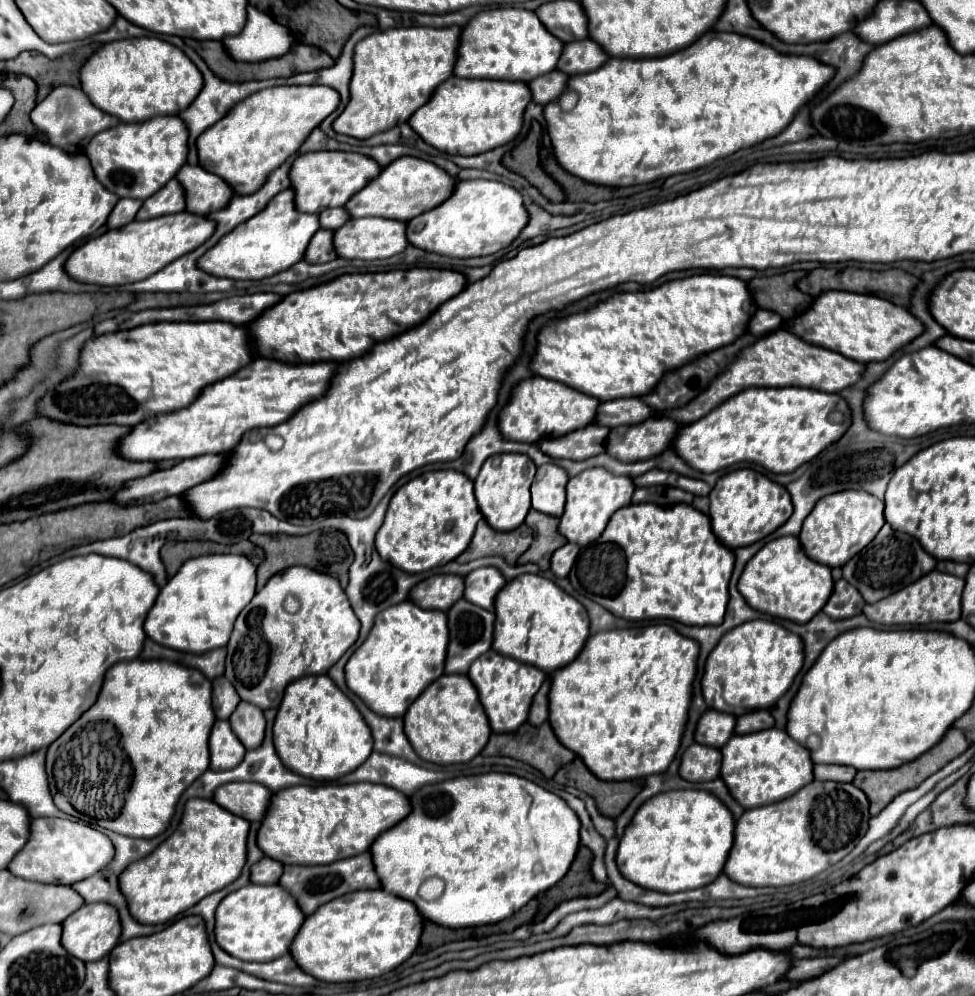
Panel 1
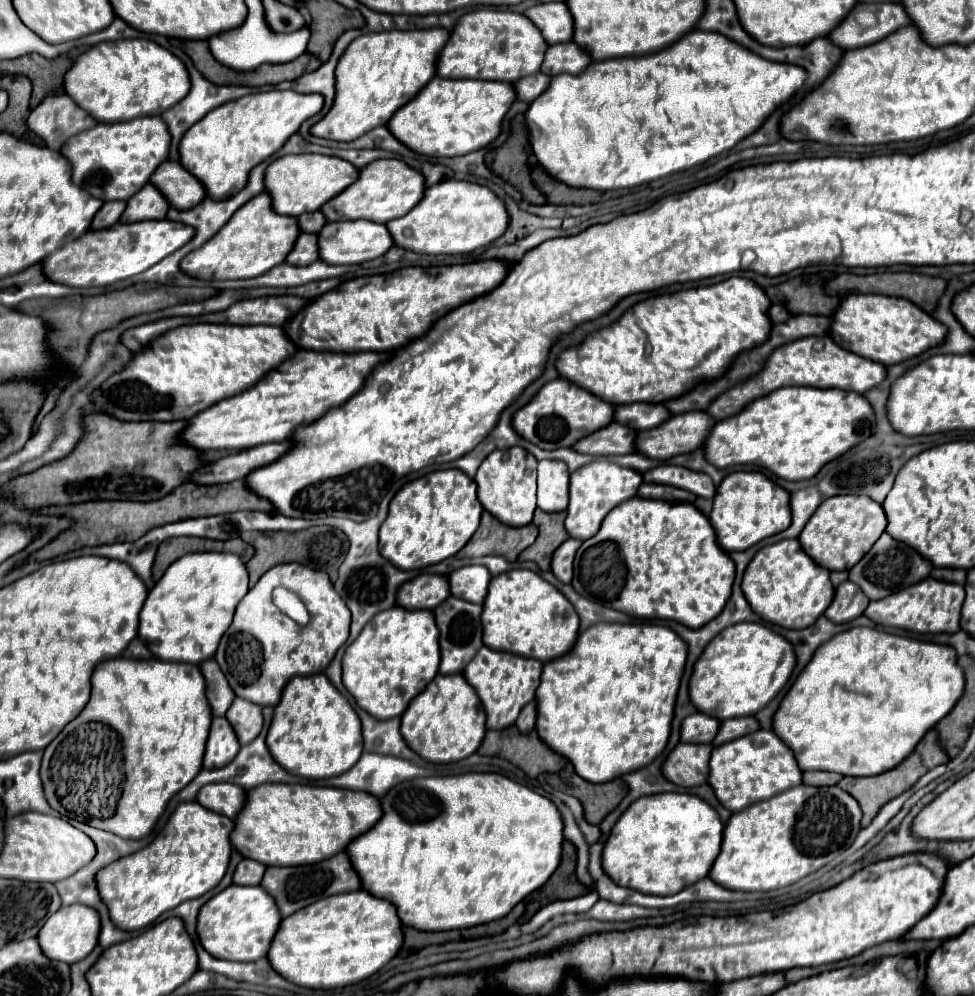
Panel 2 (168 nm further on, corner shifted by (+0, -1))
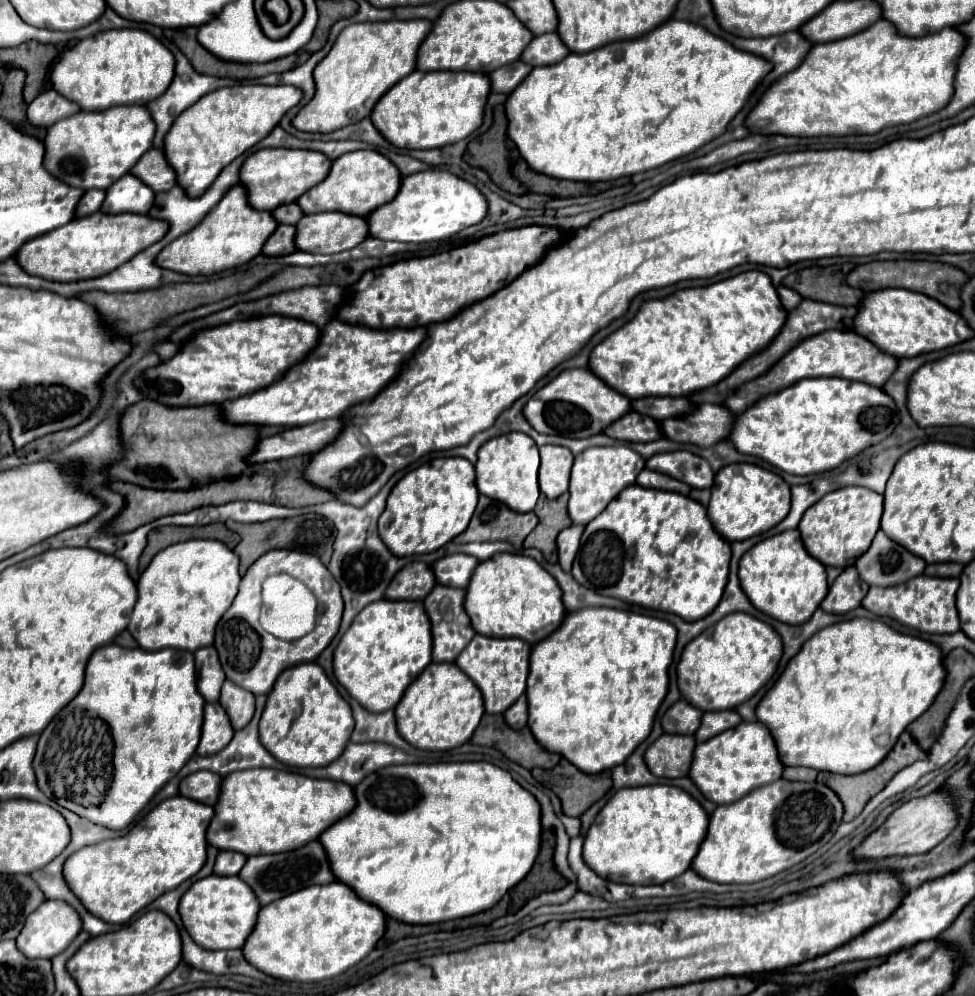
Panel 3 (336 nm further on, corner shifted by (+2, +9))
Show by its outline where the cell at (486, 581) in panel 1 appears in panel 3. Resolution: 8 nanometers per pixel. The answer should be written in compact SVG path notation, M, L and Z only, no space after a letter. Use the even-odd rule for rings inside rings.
M451 554L433 564L433 574L437 576L439 584L453 588L467 588L477 564L479 560L475 556Z

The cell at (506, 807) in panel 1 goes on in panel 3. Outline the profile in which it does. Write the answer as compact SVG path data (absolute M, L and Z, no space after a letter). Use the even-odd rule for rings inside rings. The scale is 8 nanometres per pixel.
M441 762L441 764L403 764L393 768L381 768L373 772L373 776L367 776L361 780L361 784L355 786L357 796L357 808L353 816L347 816L345 820L339 820L325 832L321 838L321 844L325 844L325 850L329 852L329 860L333 860L333 870L337 872L337 880L343 884L353 886L353 890L363 898L371 900L371 904L379 906L387 916L407 922L407 924L435 924L455 918L473 916L479 912L485 912L493 908L507 890L517 886L533 868L539 848L541 848L541 806L537 798L519 786L511 774L499 766L493 766L489 762Z

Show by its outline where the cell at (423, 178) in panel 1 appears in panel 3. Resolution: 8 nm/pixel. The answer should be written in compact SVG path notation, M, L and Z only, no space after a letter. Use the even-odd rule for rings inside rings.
M357 150L343 154L333 162L333 172L317 184L317 188L311 188L297 204L305 214L316 214L325 210L339 210L345 214L355 214L357 216L367 216L369 212L377 210L379 206L391 202L399 188L401 188L401 172L397 166L383 154L375 150Z

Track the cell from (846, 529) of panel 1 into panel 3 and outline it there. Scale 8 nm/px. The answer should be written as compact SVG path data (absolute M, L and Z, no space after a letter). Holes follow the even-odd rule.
M845 486L825 494L817 504L813 504L799 522L801 540L811 556L821 560L825 566L847 568L867 552L875 532L879 530L879 520L883 514L883 496L863 488Z

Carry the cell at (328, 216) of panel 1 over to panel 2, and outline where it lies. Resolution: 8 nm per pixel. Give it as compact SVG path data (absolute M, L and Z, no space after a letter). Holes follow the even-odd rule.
M317 210L317 212L311 212L311 214L301 214L301 216L297 218L297 222L299 222L301 228L309 228L309 230L301 230L301 232L313 232L313 234L315 234L317 230L323 228L325 218L323 218L323 214Z

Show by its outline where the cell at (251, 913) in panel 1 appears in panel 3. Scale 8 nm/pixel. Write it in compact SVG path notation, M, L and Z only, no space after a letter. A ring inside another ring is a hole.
M207 876L197 880L181 898L179 914L189 936L201 944L201 948L243 948L249 934L257 924L261 904L255 892L239 876Z

